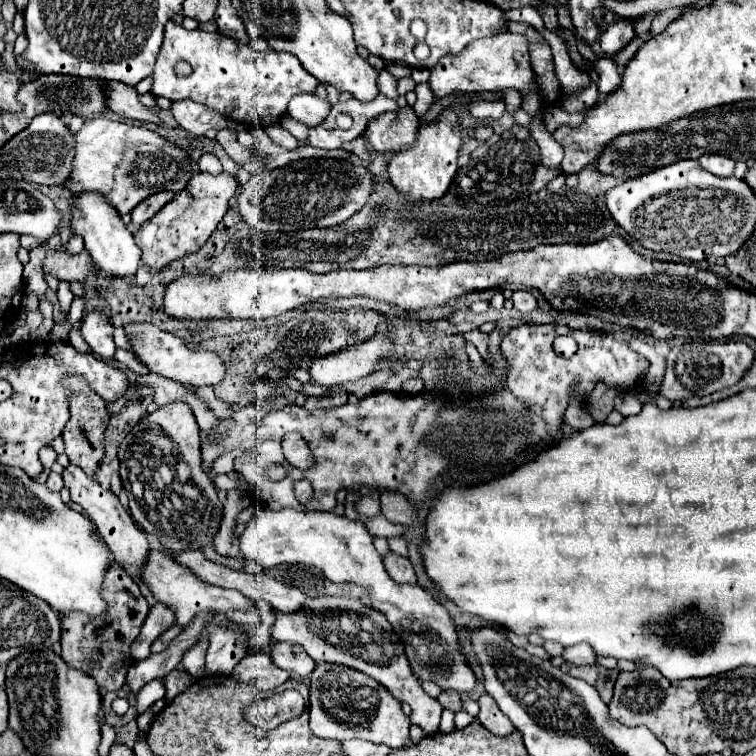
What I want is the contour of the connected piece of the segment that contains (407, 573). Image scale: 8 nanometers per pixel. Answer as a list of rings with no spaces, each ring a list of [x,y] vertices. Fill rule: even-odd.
[[[388,554],[384,558],[384,568],[388,572],[388,576],[398,582],[398,584],[410,584],[410,582],[416,582],[416,574],[414,574],[414,568],[412,564],[408,562],[408,558],[402,558],[402,556],[396,556],[396,554]]]

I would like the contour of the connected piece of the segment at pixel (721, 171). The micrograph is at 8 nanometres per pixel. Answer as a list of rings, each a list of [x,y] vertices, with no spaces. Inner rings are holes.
[[[704,154],[702,158],[698,158],[698,162],[710,174],[716,174],[716,176],[732,176],[734,174],[734,160],[732,158],[726,158],[720,154]]]

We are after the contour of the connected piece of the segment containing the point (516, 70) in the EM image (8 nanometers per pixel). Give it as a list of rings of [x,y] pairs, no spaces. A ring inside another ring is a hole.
[[[502,32],[490,38],[482,38],[472,42],[462,54],[458,56],[444,56],[432,70],[430,70],[430,88],[434,96],[444,98],[454,90],[470,92],[488,92],[488,90],[504,90],[514,88],[522,94],[524,102],[522,108],[534,116],[540,110],[540,94],[534,90],[534,70],[530,64],[530,44],[532,40],[524,34]]]

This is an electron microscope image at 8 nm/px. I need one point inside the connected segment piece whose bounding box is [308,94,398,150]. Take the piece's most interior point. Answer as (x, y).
(346, 120)

